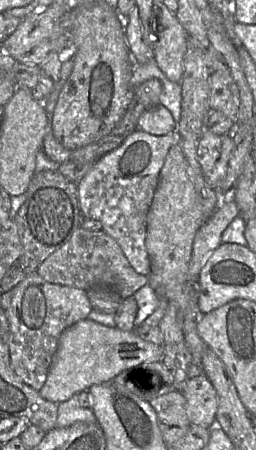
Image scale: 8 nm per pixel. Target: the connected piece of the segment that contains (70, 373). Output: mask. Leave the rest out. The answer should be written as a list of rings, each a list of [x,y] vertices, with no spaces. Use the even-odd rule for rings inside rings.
[[[81,320],[61,333],[46,381],[39,393],[45,400],[59,404],[74,394],[88,391],[93,385],[111,382],[122,372],[142,363],[163,362],[164,355],[164,345],[145,341],[134,330],[123,331],[93,320]]]

